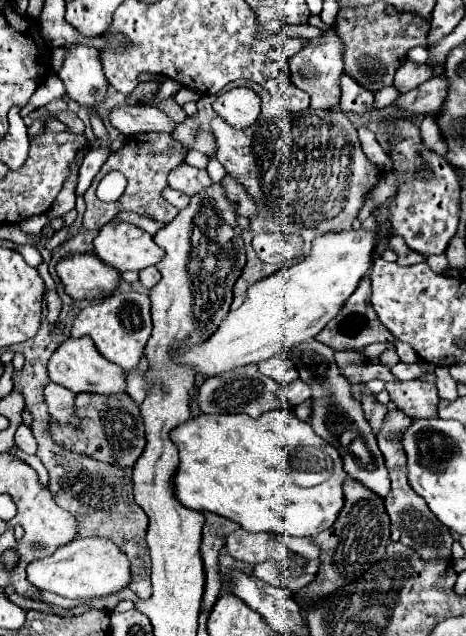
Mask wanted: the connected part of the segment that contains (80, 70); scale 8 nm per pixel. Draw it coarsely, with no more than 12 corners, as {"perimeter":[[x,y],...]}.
{"perimeter":[[71,46],[61,80],[79,106],[105,100],[99,50]]}

